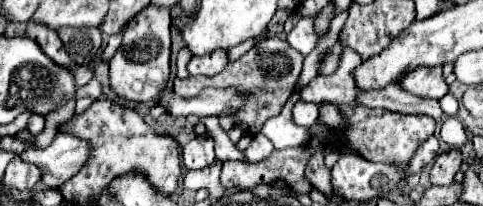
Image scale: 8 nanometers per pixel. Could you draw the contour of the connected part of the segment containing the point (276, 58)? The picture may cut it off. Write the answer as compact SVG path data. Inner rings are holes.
M274 35L274 37L266 37L262 41L258 41L248 53L244 53L240 59L230 61L226 65L226 69L214 77L188 77L188 79L174 79L174 91L178 95L198 95L204 89L204 81L206 87L238 87L242 93L248 93L248 103L234 113L222 113L222 115L234 115L238 119L238 125L242 127L244 133L258 133L262 129L262 125L266 123L266 119L278 115L286 103L286 99L290 97L298 75L302 71L302 53L296 53L296 49L292 49L288 45L288 41L284 41L282 37Z

